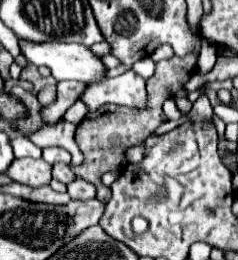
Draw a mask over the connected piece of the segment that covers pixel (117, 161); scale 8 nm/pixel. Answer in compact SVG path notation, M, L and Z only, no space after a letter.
M116 107L116 111L108 111L108 113L102 113L106 109L100 109L98 113L90 113L80 125L78 125L78 131L76 131L76 143L80 147L80 151L84 153L84 161L80 167L72 167L72 171L80 177L80 179L86 179L88 183L92 183L96 187L96 199L100 203L108 203L108 197L110 197L110 187L102 185L100 177L106 173L106 171L116 171L116 169L122 169L124 163L126 163L126 149L132 147L132 145L142 145L142 141L146 137L150 137L150 127L160 127L166 117L164 113L162 115L148 115L144 109L134 109L134 113L126 107Z

